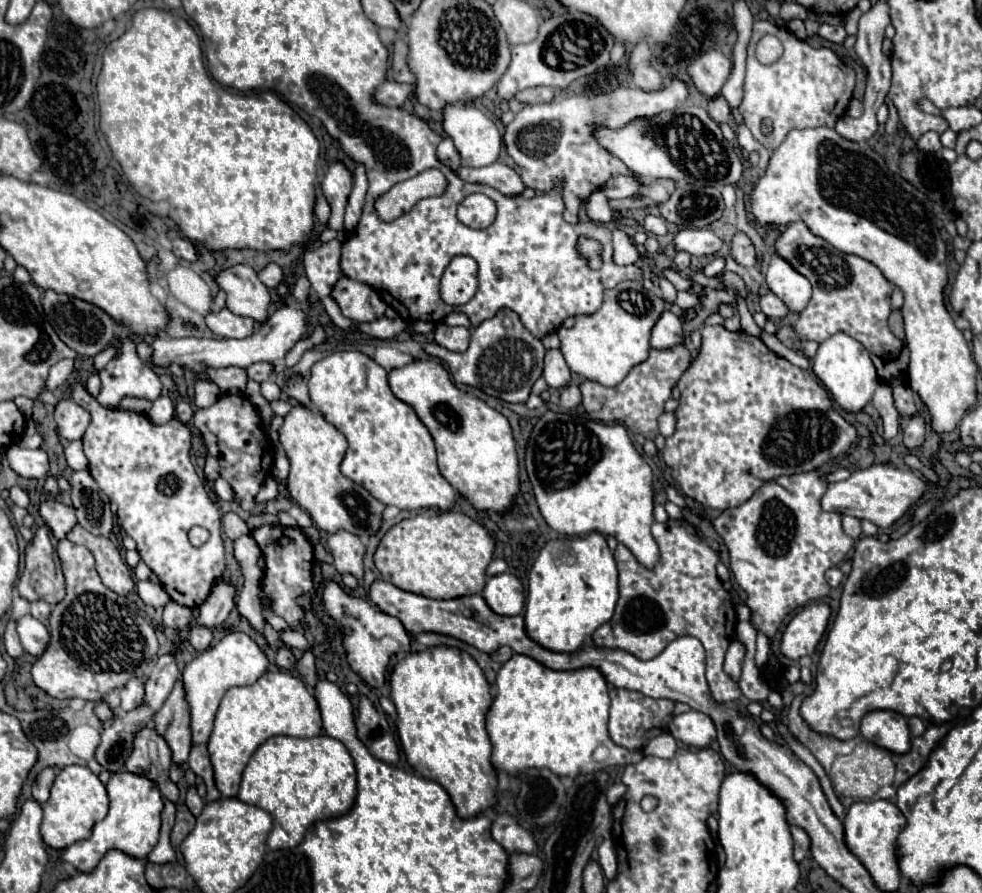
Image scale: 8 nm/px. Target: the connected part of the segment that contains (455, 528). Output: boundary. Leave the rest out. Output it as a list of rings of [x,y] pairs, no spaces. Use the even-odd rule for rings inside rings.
[[[455,511],[430,516],[417,513],[393,525],[381,539],[373,561],[381,577],[403,591],[431,599],[455,599],[479,593],[485,587],[485,569],[493,559],[493,539],[487,529]]]

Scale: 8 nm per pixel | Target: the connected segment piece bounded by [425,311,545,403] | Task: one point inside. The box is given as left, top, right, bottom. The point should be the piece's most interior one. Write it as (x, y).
(504, 363)

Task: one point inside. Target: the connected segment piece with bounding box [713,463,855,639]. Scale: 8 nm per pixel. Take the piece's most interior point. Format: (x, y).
(781, 542)

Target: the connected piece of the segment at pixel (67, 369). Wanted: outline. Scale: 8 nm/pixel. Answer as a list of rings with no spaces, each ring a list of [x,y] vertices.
[[[61,359],[59,363],[55,363],[47,377],[47,389],[55,389],[55,387],[67,383],[73,373],[73,365],[75,365],[75,359]]]

